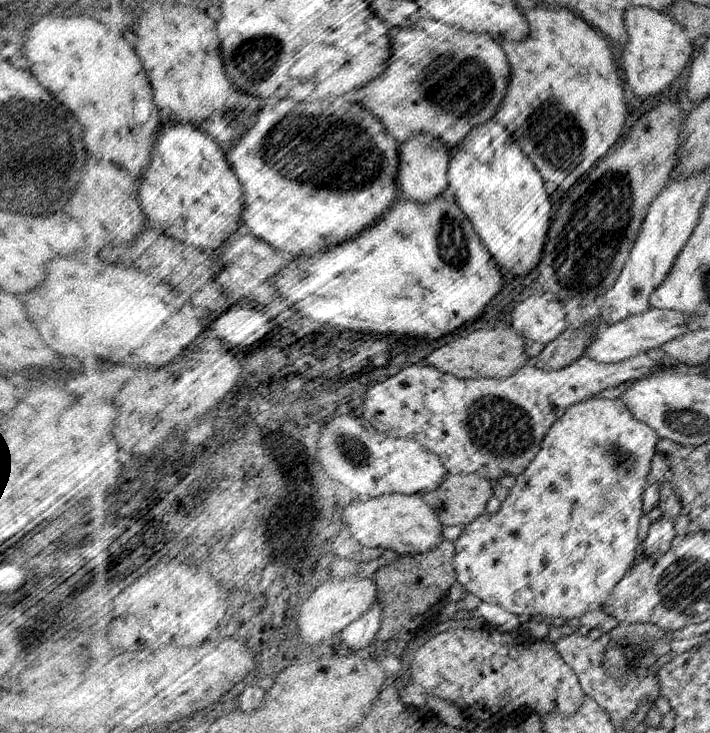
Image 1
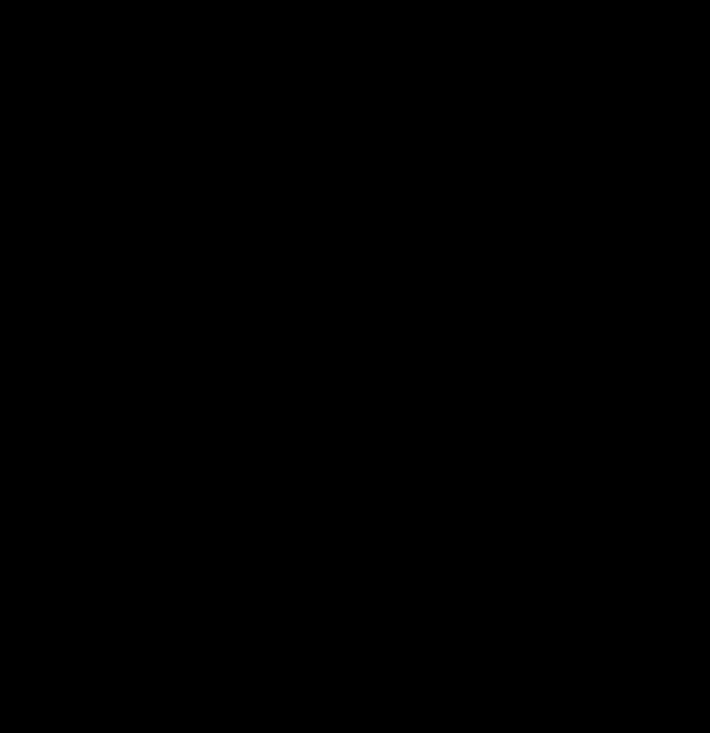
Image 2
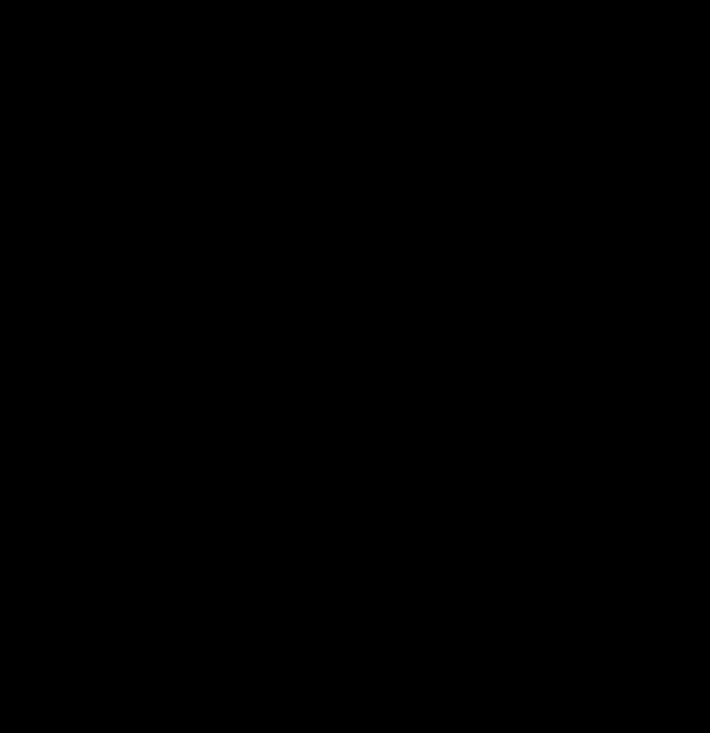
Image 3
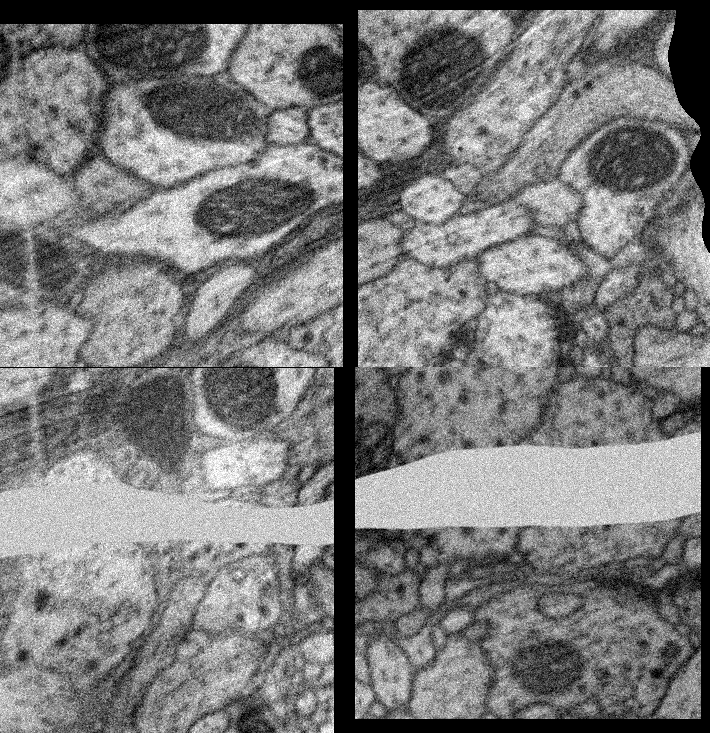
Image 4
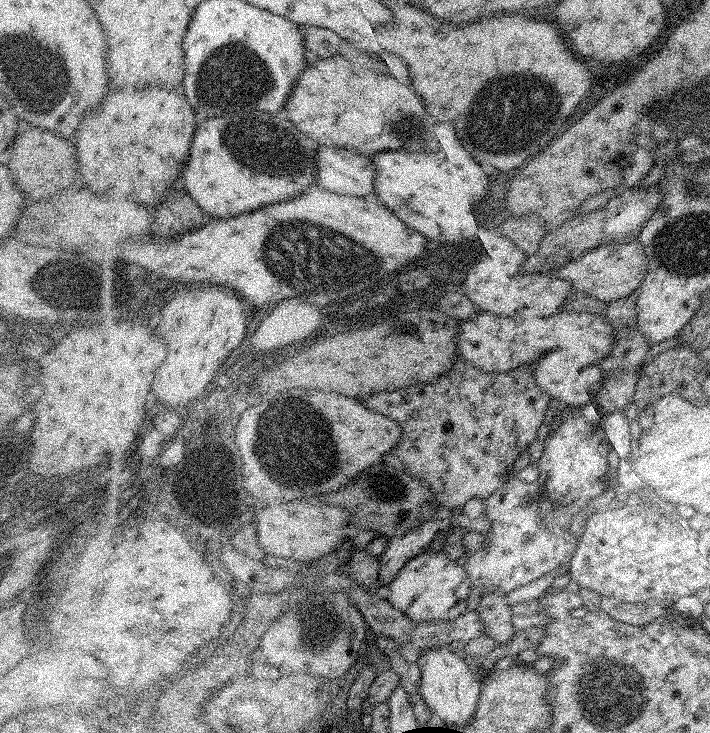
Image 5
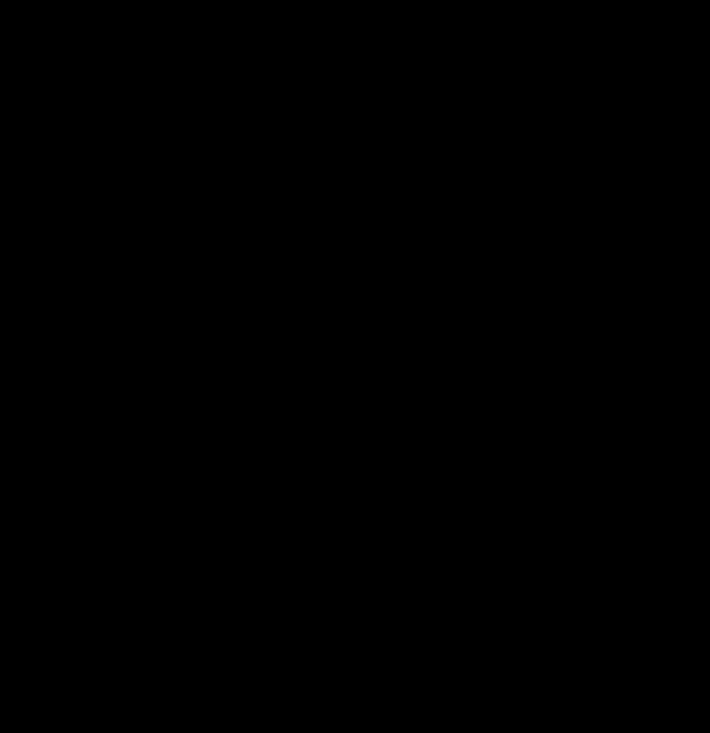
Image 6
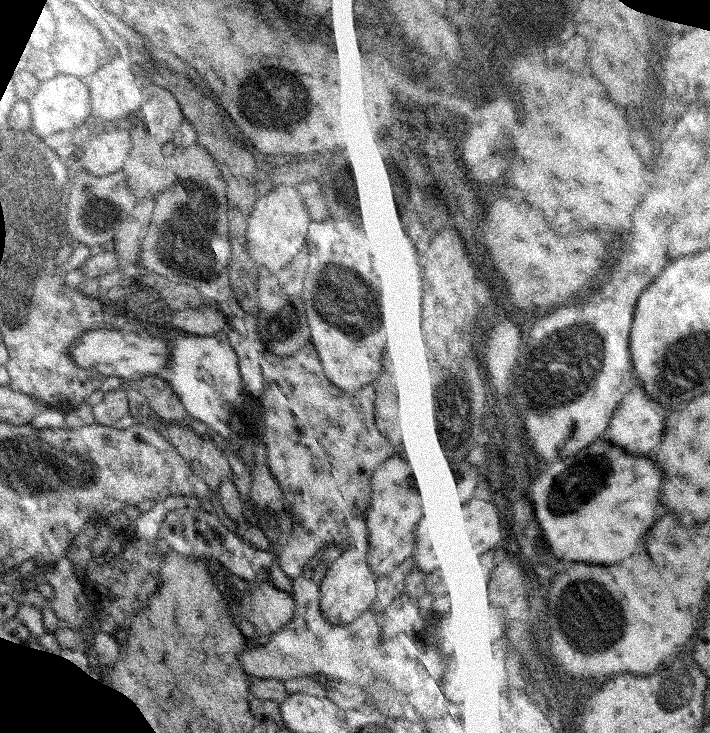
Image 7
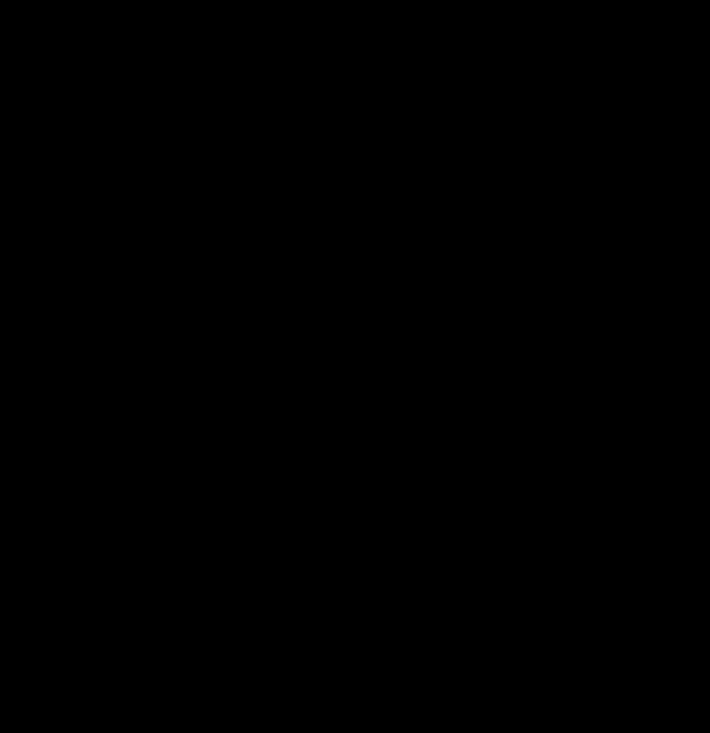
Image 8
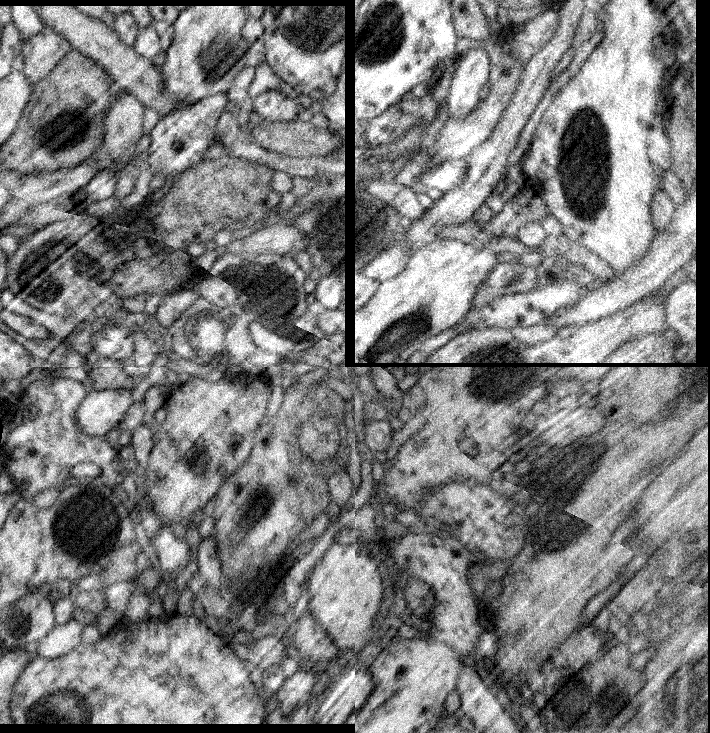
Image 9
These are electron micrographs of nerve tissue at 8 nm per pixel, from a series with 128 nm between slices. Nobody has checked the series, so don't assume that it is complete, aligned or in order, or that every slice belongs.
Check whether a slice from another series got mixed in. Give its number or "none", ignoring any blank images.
9

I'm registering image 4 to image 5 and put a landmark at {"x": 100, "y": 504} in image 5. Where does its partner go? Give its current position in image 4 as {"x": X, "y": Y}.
{"x": 22, "y": 432}

